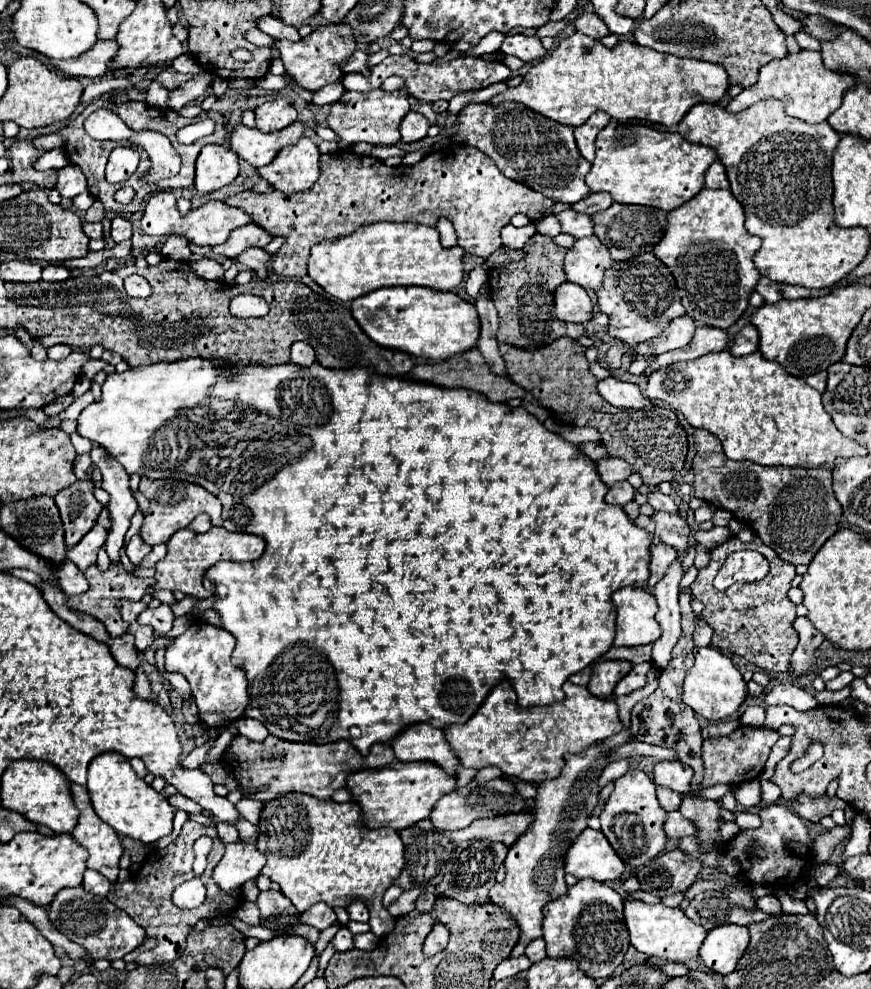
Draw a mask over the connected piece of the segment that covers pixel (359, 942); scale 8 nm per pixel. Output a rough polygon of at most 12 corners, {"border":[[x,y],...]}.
{"border":[[362,933],[354,937],[356,949],[374,949],[376,935]]}

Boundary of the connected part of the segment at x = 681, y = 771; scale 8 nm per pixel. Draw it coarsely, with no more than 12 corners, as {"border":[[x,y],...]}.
{"border":[[682,761],[654,767],[654,783],[690,793],[692,767]]}

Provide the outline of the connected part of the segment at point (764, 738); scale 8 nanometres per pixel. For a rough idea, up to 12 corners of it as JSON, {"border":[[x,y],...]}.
{"border":[[746,727],[702,743],[702,789],[754,781],[780,739]]}

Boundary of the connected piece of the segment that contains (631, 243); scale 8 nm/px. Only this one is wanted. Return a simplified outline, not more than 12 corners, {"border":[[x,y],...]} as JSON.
{"border":[[612,203],[592,215],[614,261],[654,249],[666,211]]}

